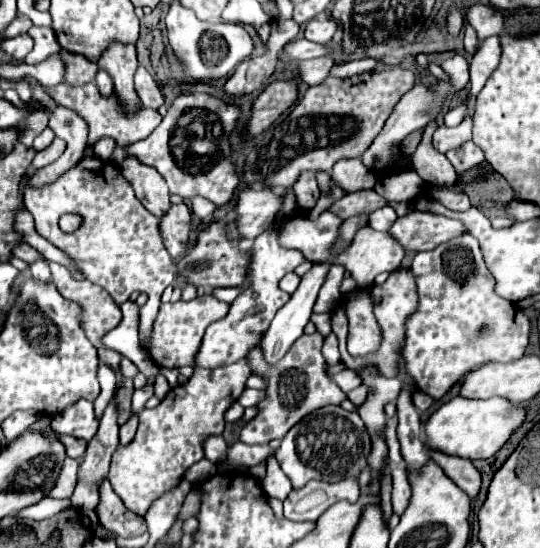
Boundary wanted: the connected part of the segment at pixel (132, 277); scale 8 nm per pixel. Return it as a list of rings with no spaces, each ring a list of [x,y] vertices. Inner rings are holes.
[[[83,157],[81,163],[43,189],[25,187],[25,207],[35,219],[37,233],[67,253],[83,277],[103,287],[117,307],[129,301],[133,291],[147,293],[148,300],[143,305],[139,325],[139,347],[143,351],[143,345],[151,339],[151,329],[161,305],[161,293],[175,279],[175,265],[161,243],[157,227],[159,219],[145,211],[137,201],[131,185],[121,177],[117,165],[97,157]],[[63,213],[79,213],[83,217],[83,225],[75,233],[63,233],[57,225]]]

